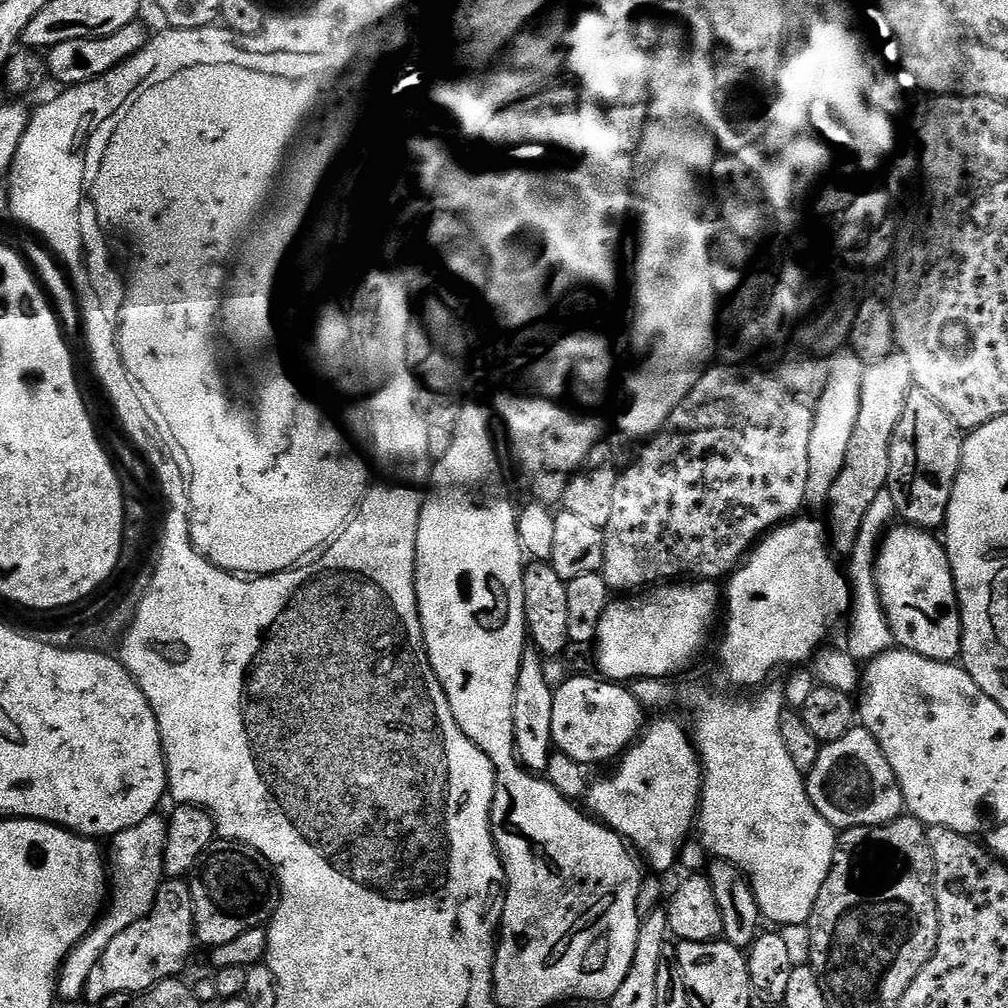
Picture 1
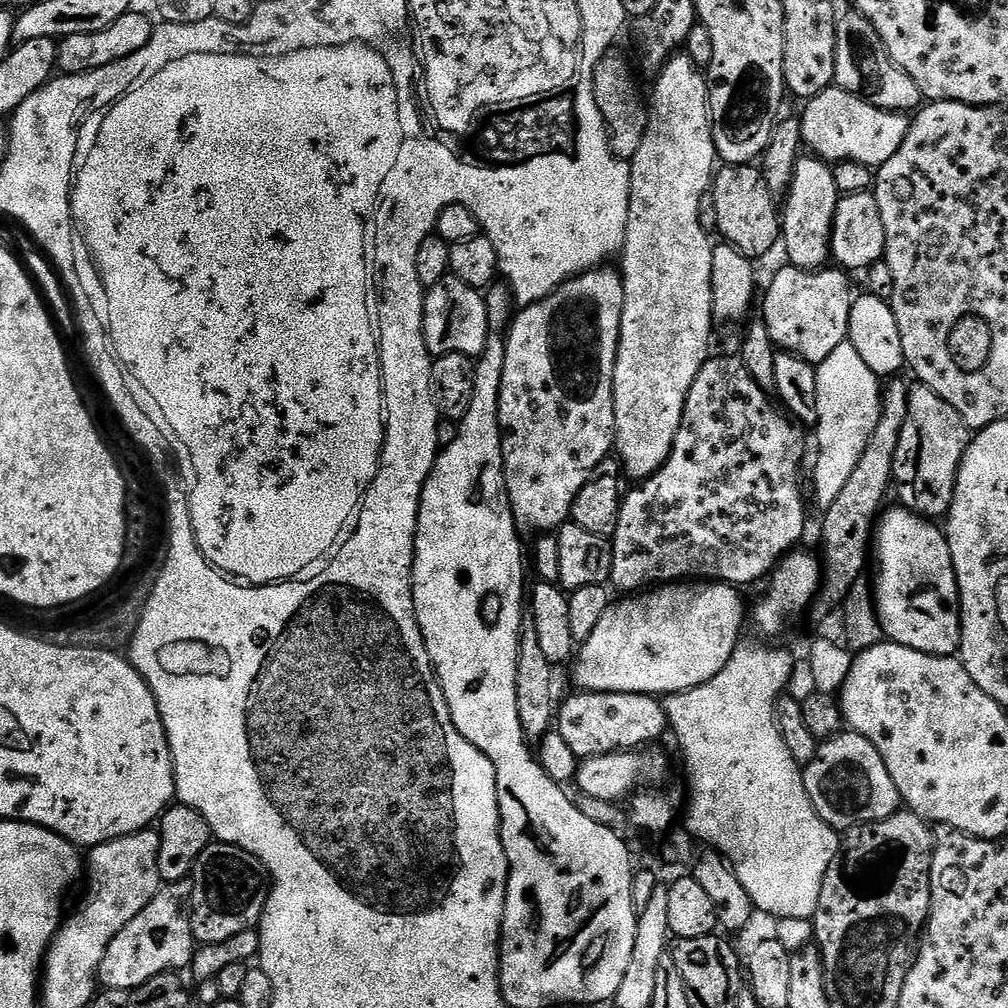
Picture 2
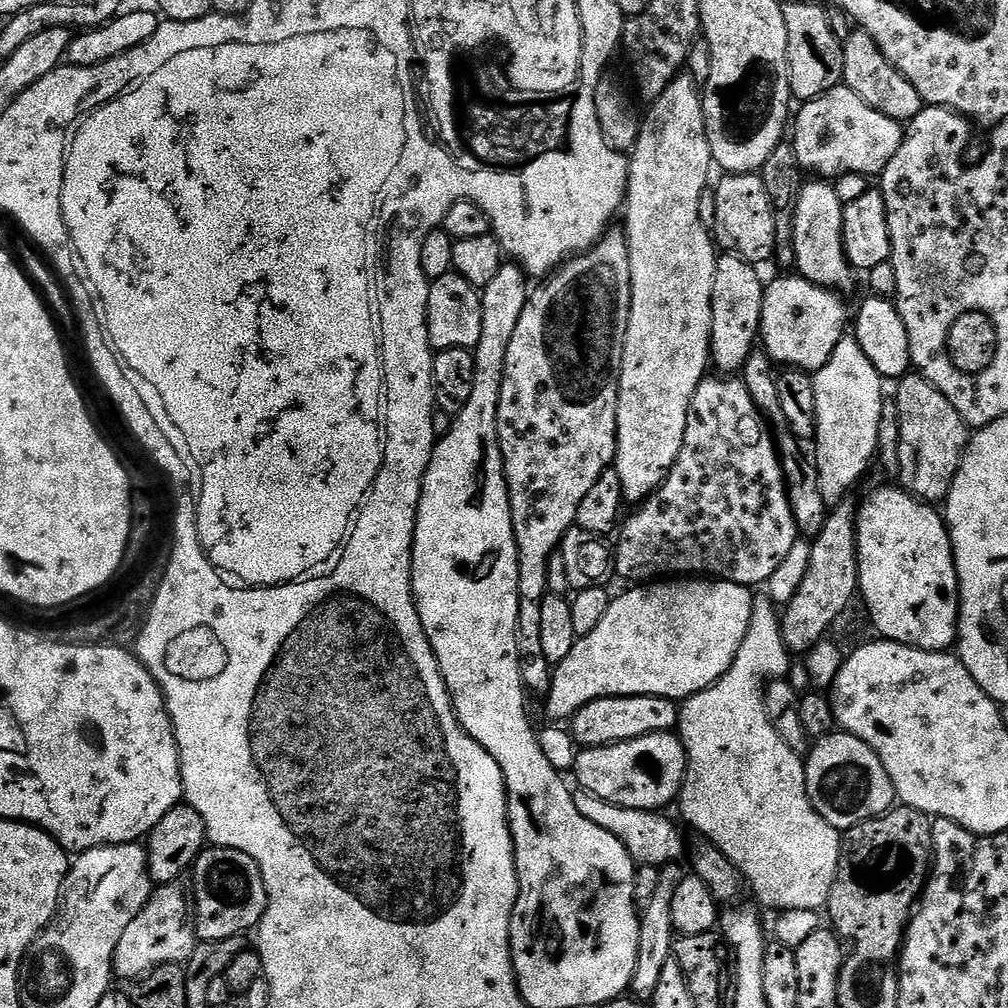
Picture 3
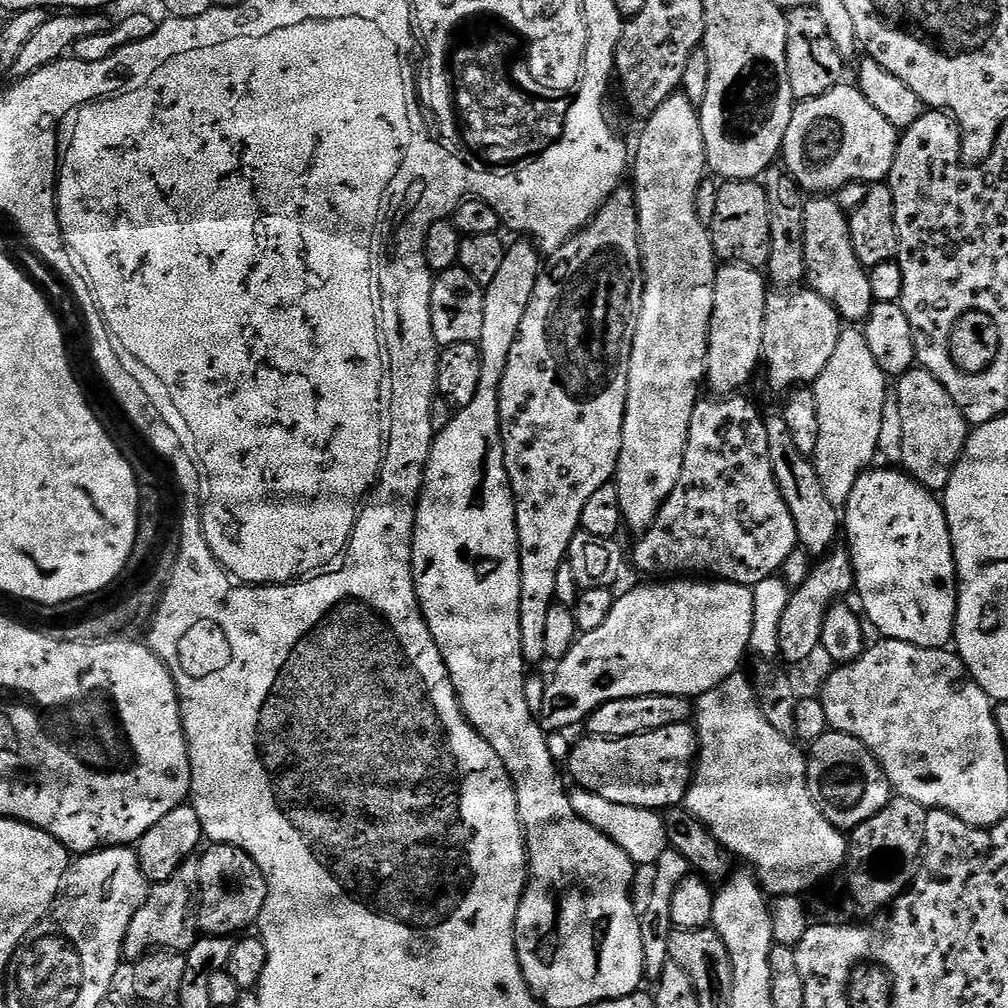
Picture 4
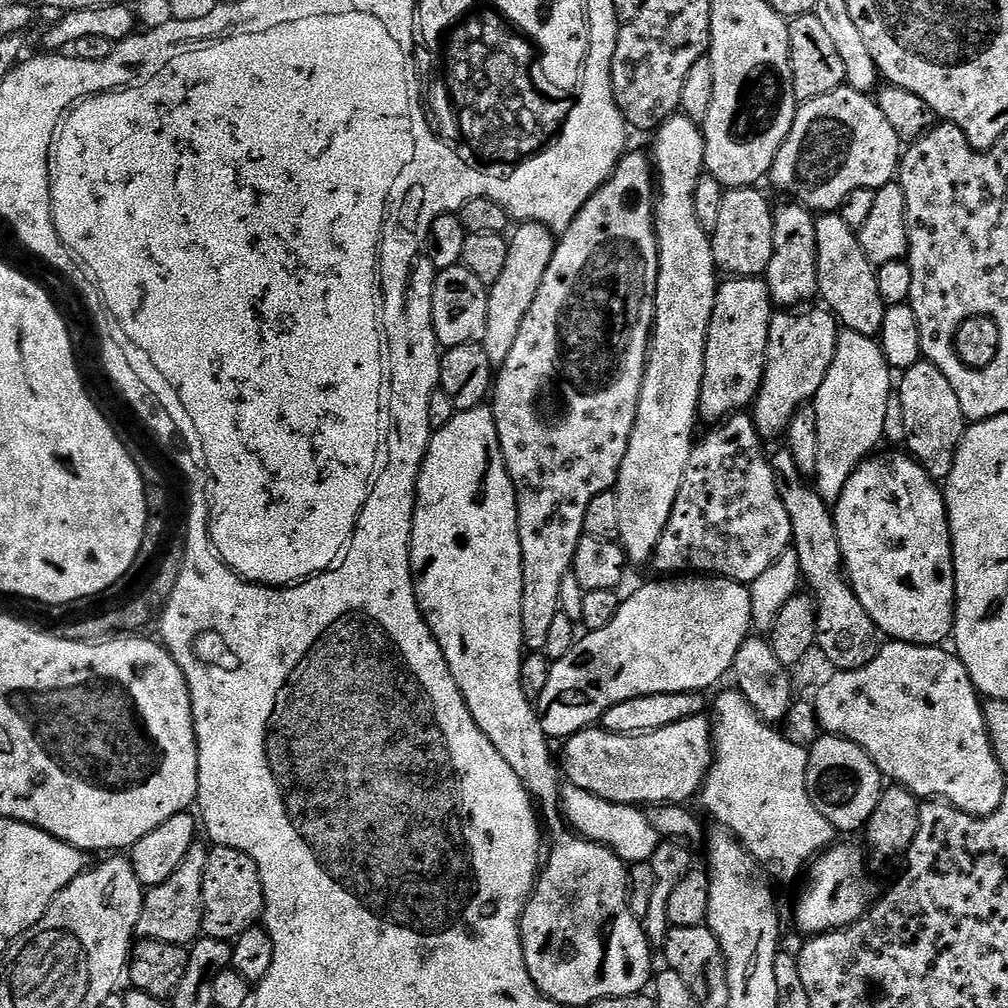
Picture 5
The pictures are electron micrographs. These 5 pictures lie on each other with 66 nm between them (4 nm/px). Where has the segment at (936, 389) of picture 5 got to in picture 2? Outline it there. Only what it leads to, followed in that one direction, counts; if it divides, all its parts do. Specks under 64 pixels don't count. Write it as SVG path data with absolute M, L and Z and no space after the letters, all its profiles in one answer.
M919 382L913 383L908 389L908 413L892 467L892 478L896 483L894 492L900 495L899 503L925 518L947 517L960 463L969 443L970 430L962 422L958 410L934 394L934 390Z

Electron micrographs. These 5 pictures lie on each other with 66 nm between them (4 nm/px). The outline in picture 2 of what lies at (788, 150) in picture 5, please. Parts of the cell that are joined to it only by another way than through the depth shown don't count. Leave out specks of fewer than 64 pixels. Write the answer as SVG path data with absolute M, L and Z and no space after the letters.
M835 86L827 88L825 92L819 92L811 100L803 105L804 116L799 117L800 129L804 135L804 144L809 148L811 155L825 162L851 162L864 164L873 170L879 169L881 164L890 162L894 154L902 146L902 142L908 133L909 117L902 112L887 112L881 108L875 108L863 96L855 92L845 92L843 88Z

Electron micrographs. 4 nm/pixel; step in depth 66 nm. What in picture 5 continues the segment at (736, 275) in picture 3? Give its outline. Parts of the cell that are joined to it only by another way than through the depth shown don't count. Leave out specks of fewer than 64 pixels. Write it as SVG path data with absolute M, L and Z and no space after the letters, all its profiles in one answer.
M728 278L716 289L716 305L708 323L708 341L704 351L704 377L700 387L699 419L716 422L740 414L755 401L764 380L764 363L768 345L768 324L774 315L774 305L768 295L768 285L760 278Z

